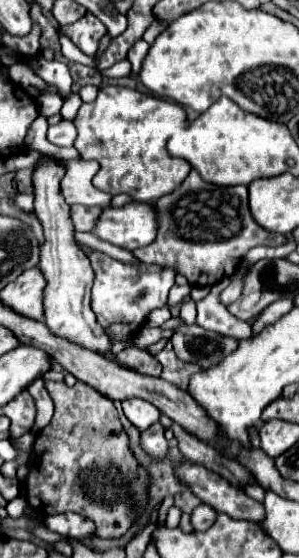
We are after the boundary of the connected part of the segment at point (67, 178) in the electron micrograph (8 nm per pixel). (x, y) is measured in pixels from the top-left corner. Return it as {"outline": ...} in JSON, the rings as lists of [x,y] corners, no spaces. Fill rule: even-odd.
{"outline":[[[65,160],[63,164],[65,164],[65,176],[61,178],[61,194],[63,194],[63,198],[65,198],[65,202],[69,206],[73,206],[73,204],[101,206],[101,208],[109,206],[109,204],[103,204],[103,202],[105,202],[105,198],[109,198],[109,202],[111,202],[111,196],[105,194],[105,192],[101,192],[101,190],[97,190],[91,184],[91,176],[95,176],[97,170],[99,170],[99,166],[97,166],[95,160],[89,160],[89,162],[87,160]]]}

